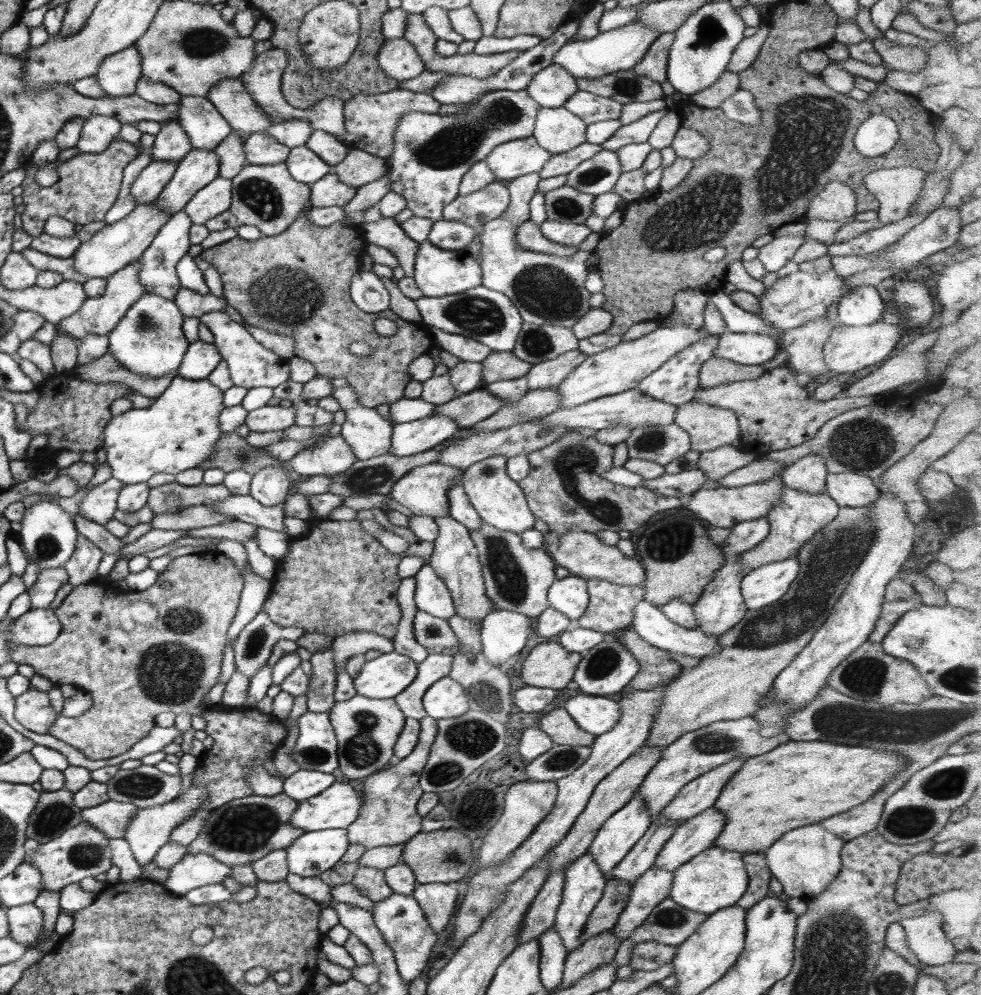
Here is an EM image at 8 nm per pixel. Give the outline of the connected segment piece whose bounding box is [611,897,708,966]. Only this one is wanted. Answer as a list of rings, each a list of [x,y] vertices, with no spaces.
[[[670,897],[657,904],[648,918],[620,943],[612,964],[629,965],[631,950],[636,943],[656,941],[677,947],[682,944],[708,918],[708,915],[694,912],[676,904]]]

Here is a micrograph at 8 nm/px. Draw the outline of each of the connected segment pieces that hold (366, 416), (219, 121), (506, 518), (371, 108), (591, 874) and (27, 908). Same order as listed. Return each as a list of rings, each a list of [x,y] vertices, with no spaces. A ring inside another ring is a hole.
[[[342,378],[332,379],[332,396],[339,402],[340,408],[346,414],[345,422],[341,424],[341,435],[350,445],[357,460],[368,460],[389,452],[393,436],[393,426],[375,408],[362,406],[356,400],[356,394],[350,384]]]
[[[183,96],[176,120],[188,135],[194,149],[214,150],[232,132],[232,127],[206,98]]]
[[[496,455],[471,464],[461,476],[462,488],[483,522],[498,530],[520,535],[524,530],[534,529],[536,517],[530,512],[525,494],[519,484],[508,476],[506,461],[505,456]]]
[[[405,85],[388,92],[352,96],[350,100],[343,103],[345,116],[343,143],[349,148],[358,148],[388,160],[392,154],[391,150],[394,149],[394,133],[396,125],[400,122],[400,117],[404,113],[412,111],[437,114],[440,105],[431,94],[412,92]]]
[[[588,852],[579,856],[576,864],[572,864],[566,872],[564,872],[564,886],[562,900],[556,911],[554,929],[563,938],[564,946],[568,952],[578,948],[584,940],[581,940],[581,934],[584,930],[586,921],[590,913],[594,910],[596,903],[603,895],[607,881],[604,880],[602,870],[598,868],[598,864],[594,862],[594,858]]]
[[[34,903],[13,906],[7,909],[9,936],[16,942],[33,944],[43,934],[42,911]]]

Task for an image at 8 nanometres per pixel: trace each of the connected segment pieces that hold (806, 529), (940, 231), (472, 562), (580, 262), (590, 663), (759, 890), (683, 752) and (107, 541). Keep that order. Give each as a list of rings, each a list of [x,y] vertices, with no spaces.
[[[783,484],[782,496],[779,500],[780,502],[775,504],[766,516],[770,526],[769,535],[760,544],[738,556],[741,558],[741,564],[745,567],[745,572],[750,572],[759,566],[777,560],[786,560],[791,556],[796,558],[804,544],[826,524],[836,518],[840,507],[827,493],[827,490],[813,494],[812,492],[802,492],[801,490],[788,488],[785,484]]]
[[[940,206],[928,214],[922,222],[915,224],[902,238],[899,238],[892,245],[888,245],[882,251],[878,251],[878,255],[874,255],[874,257],[834,256],[831,258],[831,264],[836,274],[842,277],[850,277],[870,268],[880,270],[890,268],[890,270],[894,271],[900,270],[900,274],[904,274],[918,266],[924,258],[928,258],[932,254],[936,254],[940,250],[945,250],[958,243],[961,227],[959,208]]]
[[[450,515],[436,517],[439,534],[434,540],[434,550],[429,558],[429,563],[436,571],[436,574],[445,582],[451,592],[456,613],[463,619],[470,619],[476,623],[481,630],[481,622],[484,617],[496,607],[485,593],[485,582],[483,581],[482,566],[479,563],[479,556],[476,545],[471,539],[469,531],[456,522]]]
[[[530,173],[505,182],[509,190],[510,204],[498,218],[485,222],[479,234],[482,243],[481,286],[508,296],[523,322],[536,326],[555,324],[571,328],[591,310],[591,294],[585,288],[586,276],[590,271],[587,264],[590,253],[577,250],[572,257],[556,257],[522,249],[515,239],[517,226],[530,218],[529,202],[536,194],[540,179],[538,173]]]
[[[606,633],[603,637],[604,640],[600,644],[581,653],[573,680],[584,694],[596,696],[598,692],[598,696],[618,698],[628,689],[629,682],[639,671],[639,664],[635,656],[617,639],[616,633]]]
[[[746,853],[743,855],[742,862],[744,862],[744,868],[748,874],[749,883],[746,892],[736,905],[748,910],[759,900],[766,898],[766,894],[771,891],[769,887],[771,873],[765,855],[762,853]]]
[[[755,715],[740,717],[736,720],[719,720],[704,728],[688,732],[666,746],[666,750],[662,752],[662,758],[644,777],[638,790],[650,816],[652,818],[658,816],[659,812],[676,798],[680,790],[698,776],[704,775],[722,764],[727,764],[736,757],[742,757],[742,755],[746,755],[746,757],[764,755],[772,748],[791,740],[786,734],[778,734],[774,738],[762,738],[758,734],[758,729],[760,729],[758,722]]]
[[[80,513],[71,515],[70,519],[76,528],[76,532],[93,542],[105,555],[118,554],[125,545],[120,538],[106,530],[105,526],[92,523],[92,520],[84,518]]]

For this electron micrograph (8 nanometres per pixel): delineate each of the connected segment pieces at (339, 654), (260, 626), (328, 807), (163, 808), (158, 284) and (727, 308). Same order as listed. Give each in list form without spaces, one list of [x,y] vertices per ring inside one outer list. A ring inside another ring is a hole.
[[[354,631],[337,636],[331,644],[334,651],[335,677],[337,669],[345,666],[346,660],[357,654],[367,653],[370,649],[382,653],[394,651],[393,641],[375,632]]]
[[[262,610],[240,631],[233,644],[235,670],[249,679],[270,658],[275,642],[280,639],[297,641],[303,634],[302,626],[281,627]]]
[[[334,781],[334,784],[320,792],[320,795],[300,801],[298,810],[294,811],[291,816],[291,824],[305,830],[305,832],[348,828],[356,820],[360,808],[362,808],[362,801],[362,796],[350,784]]]
[[[192,784],[183,796],[178,796],[178,800],[172,800],[150,808],[138,808],[123,837],[130,845],[134,858],[140,867],[152,862],[159,848],[169,842],[172,829],[177,827],[187,816],[194,815],[200,806],[208,800],[208,796],[210,796],[210,793],[204,787],[196,787]]]
[[[180,210],[174,213],[166,224],[158,231],[148,249],[140,259],[140,283],[144,285],[146,293],[174,301],[176,292],[180,289],[180,282],[176,275],[176,265],[189,252],[191,245],[201,245],[209,235],[209,230],[204,225],[194,224],[187,214]]]
[[[718,289],[709,295],[716,309],[722,314],[728,331],[763,334],[764,336],[768,335],[779,339],[774,328],[770,328],[762,318],[758,318],[756,313],[746,312],[740,306],[736,306],[722,290]]]

